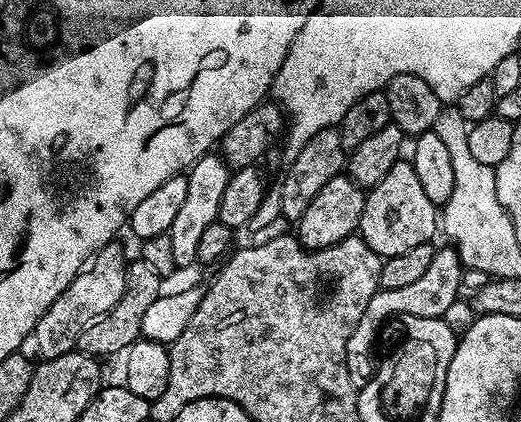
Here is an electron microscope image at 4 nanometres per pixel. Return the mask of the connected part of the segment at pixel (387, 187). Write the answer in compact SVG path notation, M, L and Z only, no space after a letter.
M401 159L393 167L389 167L389 175L381 179L366 194L363 202L363 214L359 220L358 232L361 234L364 243L372 249L378 257L384 259L393 255L402 255L412 247L421 247L432 240L436 229L437 233L437 206L429 203L421 183L417 179L417 171L413 171L410 160Z

